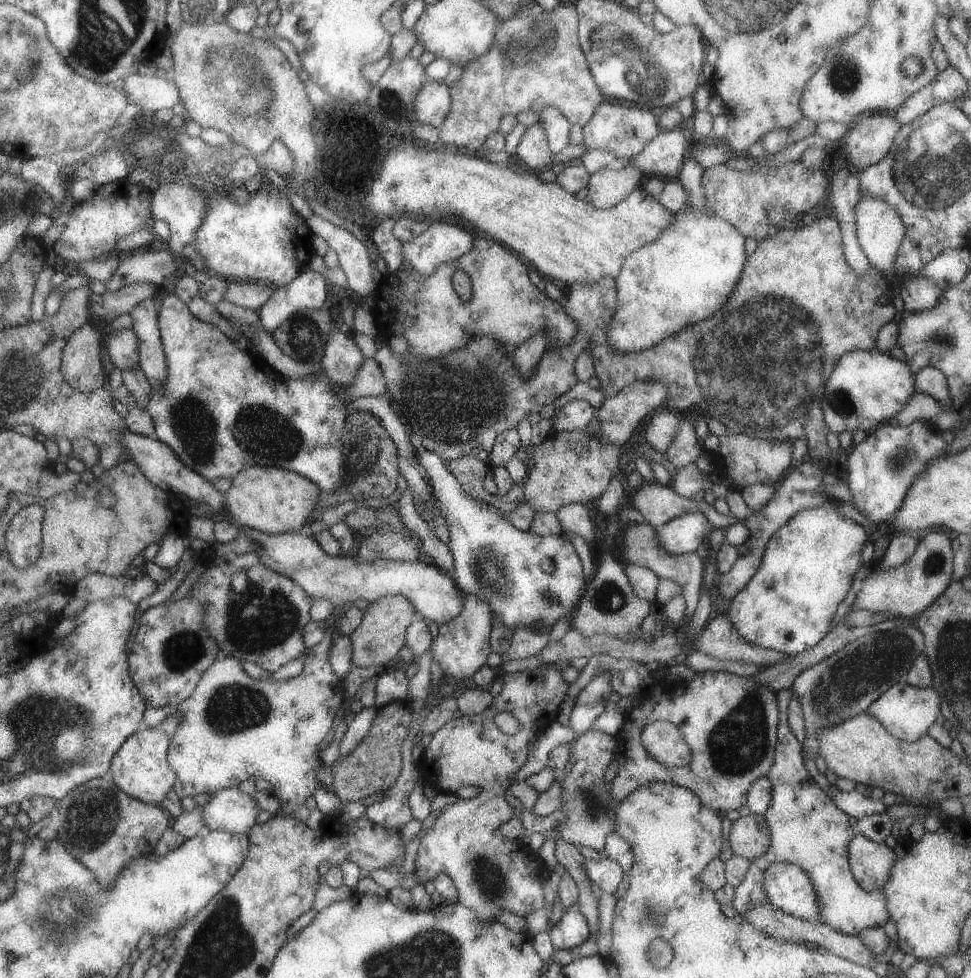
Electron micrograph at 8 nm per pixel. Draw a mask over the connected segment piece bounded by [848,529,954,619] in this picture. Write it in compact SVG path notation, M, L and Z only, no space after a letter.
M937 530L928 531L916 545L914 554L900 566L890 570L880 569L877 572L871 572L863 581L861 590L858 592L852 609L848 612L854 611L868 611L871 613L889 612L895 618L910 619L918 616L925 608L928 608L938 596L948 588L948 585L953 582L953 550L951 547L951 539L944 532L937 532Z

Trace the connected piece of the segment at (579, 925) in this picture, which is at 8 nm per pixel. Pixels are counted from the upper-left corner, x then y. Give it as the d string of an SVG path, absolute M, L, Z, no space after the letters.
M568 910L549 932L551 943L556 951L571 952L590 935L586 917L578 910Z

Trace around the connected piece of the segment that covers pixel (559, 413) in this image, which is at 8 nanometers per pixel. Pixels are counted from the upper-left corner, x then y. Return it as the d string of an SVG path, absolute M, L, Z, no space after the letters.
M575 399L563 407L556 408L550 420L554 430L572 432L586 429L594 417L595 408L587 400Z

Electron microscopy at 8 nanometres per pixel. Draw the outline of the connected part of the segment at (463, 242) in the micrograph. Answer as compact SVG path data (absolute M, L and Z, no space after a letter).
M436 222L412 242L403 242L403 253L414 270L434 275L444 263L470 253L477 237L473 230L462 225Z

